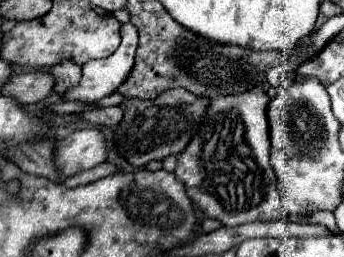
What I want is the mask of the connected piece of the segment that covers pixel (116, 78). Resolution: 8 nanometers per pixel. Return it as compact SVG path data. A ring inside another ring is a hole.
M127 22L119 30L121 44L119 48L107 56L89 60L83 64L83 74L79 84L69 88L63 94L63 100L79 100L79 102L95 102L101 100L117 90L117 86L127 78L133 66L135 58L135 46L137 46L137 34L135 28Z

